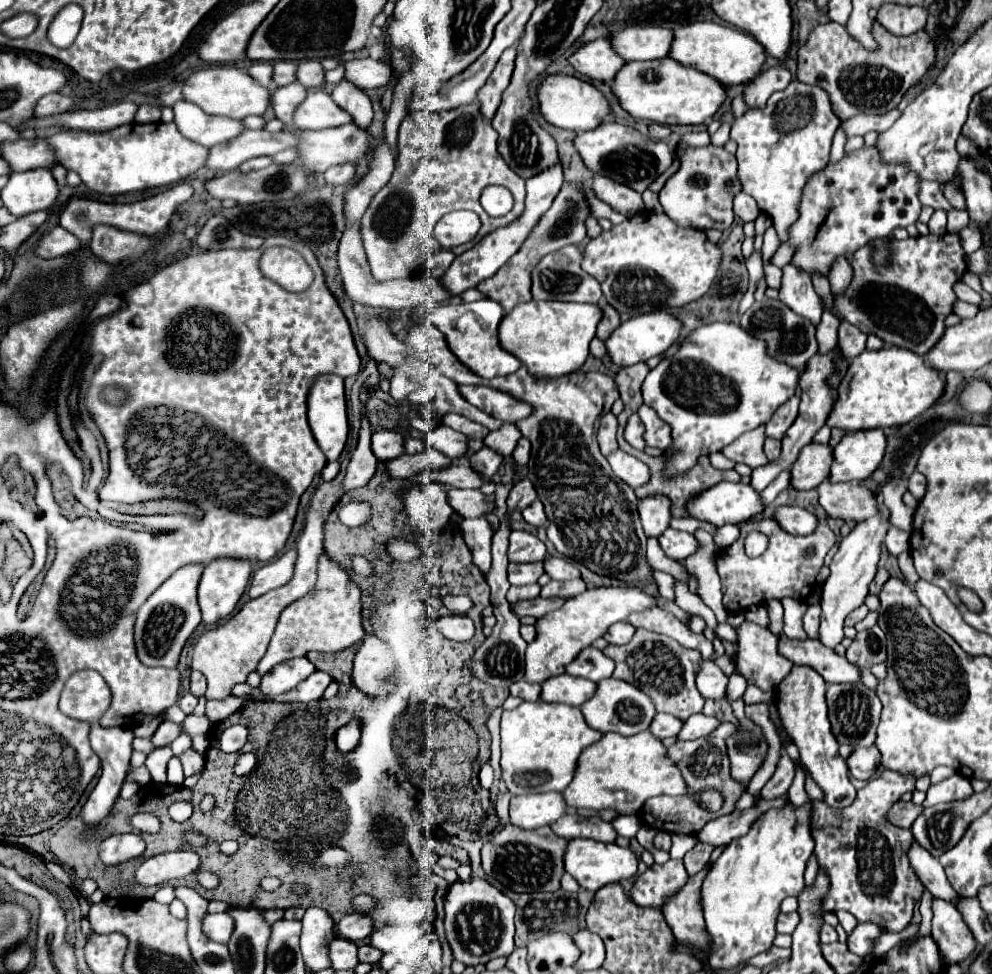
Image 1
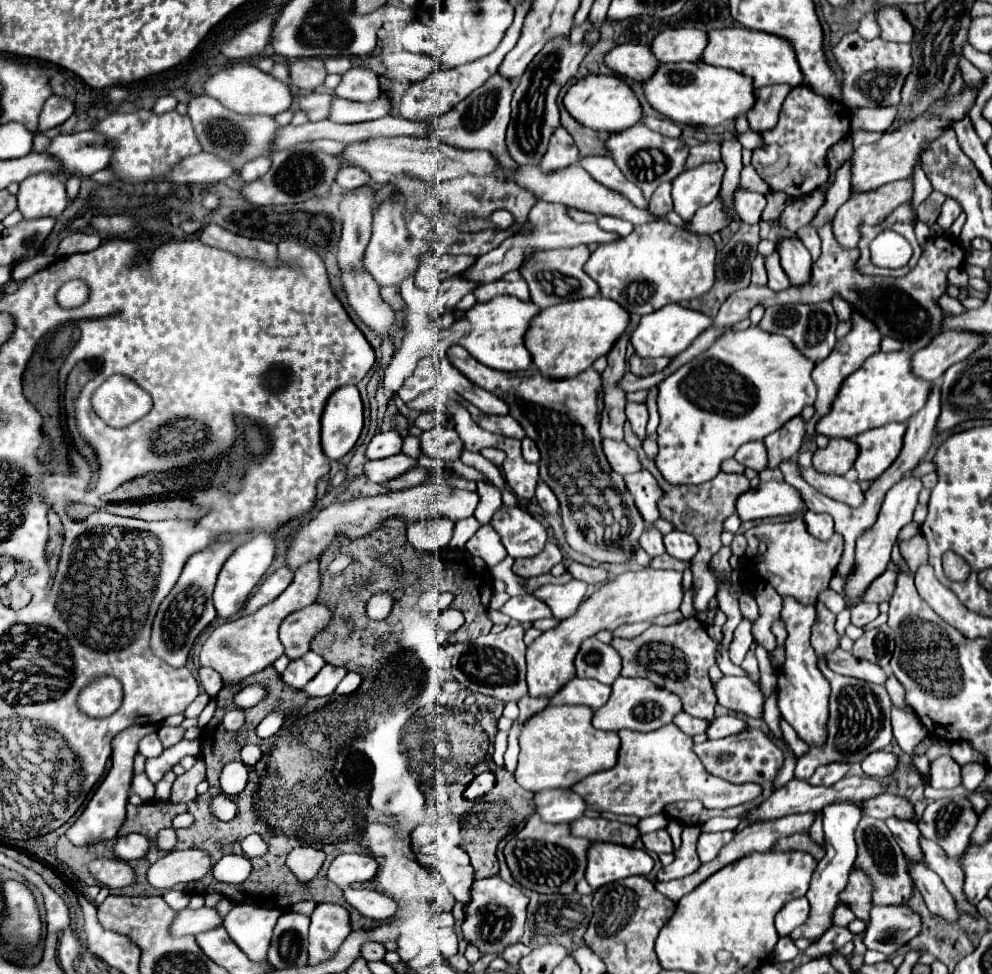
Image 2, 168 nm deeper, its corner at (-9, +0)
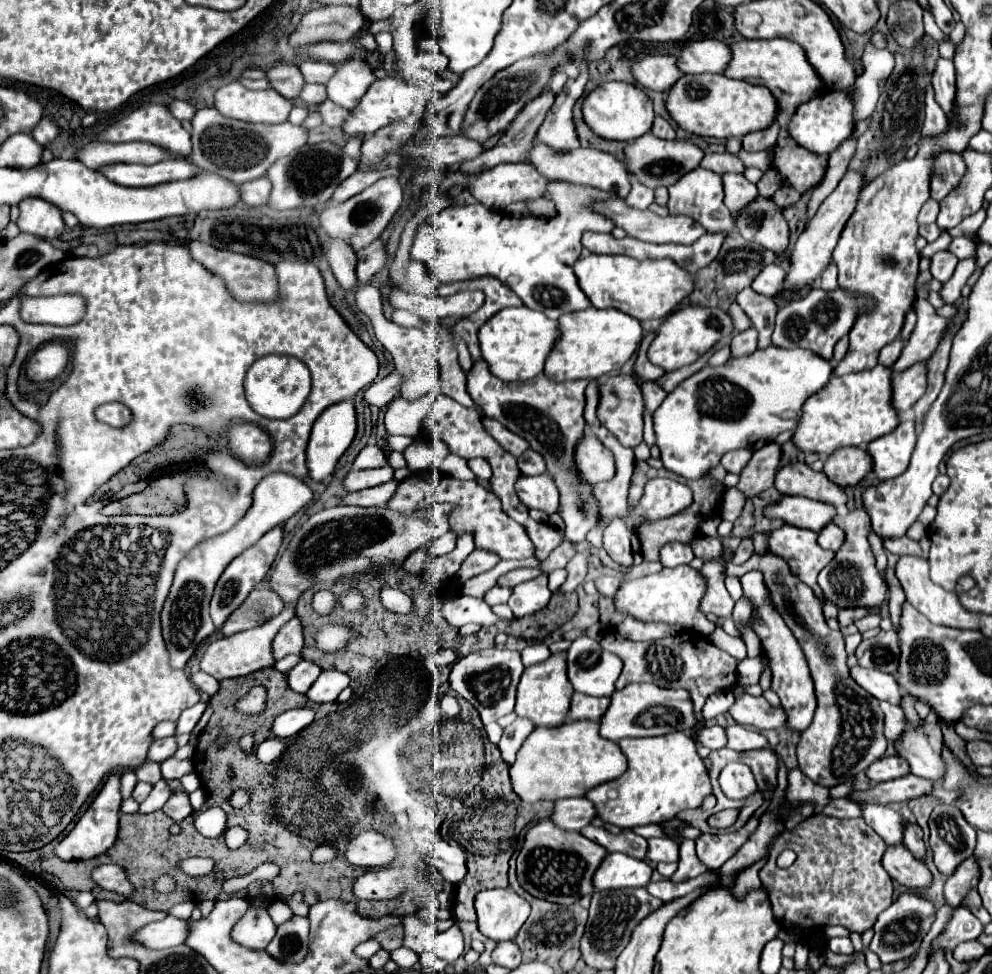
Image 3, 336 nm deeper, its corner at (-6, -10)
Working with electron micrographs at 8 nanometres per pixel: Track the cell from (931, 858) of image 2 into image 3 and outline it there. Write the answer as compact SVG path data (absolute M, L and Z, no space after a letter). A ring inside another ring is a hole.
M902 821L902 827L904 827L904 845L918 859L922 859L924 853L926 853L926 847L924 847L924 841L922 841L922 829L916 823L908 823L908 821Z

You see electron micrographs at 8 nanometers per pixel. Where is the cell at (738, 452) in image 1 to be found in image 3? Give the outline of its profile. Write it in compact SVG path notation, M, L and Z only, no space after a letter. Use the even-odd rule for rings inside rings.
M736 449L736 451L728 451L722 455L720 463L722 467L726 467L726 471L730 473L740 473L744 469L744 465L750 461L752 457L752 451L748 449Z

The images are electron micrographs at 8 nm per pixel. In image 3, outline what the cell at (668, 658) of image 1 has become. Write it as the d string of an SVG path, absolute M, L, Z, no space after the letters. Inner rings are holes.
M608 629L602 635L600 645L606 651L618 655L624 663L624 669L616 681L616 689L622 689L634 681L648 681L666 689L686 689L692 695L694 711L700 723L704 723L702 707L706 699L716 691L734 689L734 685L738 683L736 681L738 659L718 649L714 643L710 643L708 637L696 631L682 631L676 637L666 637L658 641L628 641L616 629Z

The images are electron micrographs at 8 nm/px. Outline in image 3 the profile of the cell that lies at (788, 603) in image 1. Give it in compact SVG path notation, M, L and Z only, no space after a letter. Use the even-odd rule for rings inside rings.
M748 571L740 577L742 583L742 591L744 597L754 605L752 611L752 629L754 633L760 637L762 641L762 649L770 659L770 669L772 669L772 691L780 697L786 713L788 713L788 729L796 729L796 731L804 731L812 719L814 719L814 711L816 711L816 695L814 695L814 683L810 677L810 669L806 663L806 657L796 641L796 637L792 635L792 631L788 629L788 625L784 623L784 619L778 615L778 611L774 609L772 601L768 599L768 591L766 585L762 581L762 573L760 571Z

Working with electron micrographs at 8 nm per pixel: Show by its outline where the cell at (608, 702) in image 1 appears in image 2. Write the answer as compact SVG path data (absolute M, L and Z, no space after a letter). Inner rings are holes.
M619 677L613 683L613 693L609 701L599 707L593 713L593 727L601 731L621 731L621 729L631 729L631 731L655 731L667 723L681 711L681 701L677 695L669 693L667 689L659 689L647 679L627 679Z

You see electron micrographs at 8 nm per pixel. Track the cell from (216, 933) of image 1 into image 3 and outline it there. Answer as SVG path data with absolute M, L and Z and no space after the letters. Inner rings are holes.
M166 915L166 919L150 923L140 931L136 931L132 935L132 941L148 949L166 949L182 945L186 941L186 935L188 935L188 923L172 915Z

